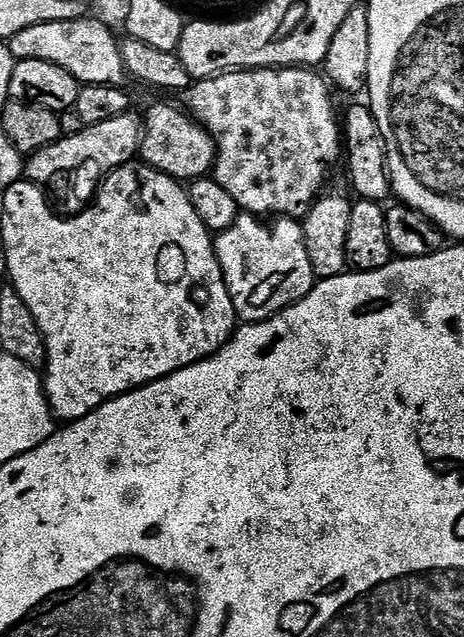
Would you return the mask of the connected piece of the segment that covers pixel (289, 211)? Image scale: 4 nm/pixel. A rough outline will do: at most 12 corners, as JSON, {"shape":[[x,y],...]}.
{"shape":[[323,75],[188,85],[241,213],[300,218],[342,152]]}

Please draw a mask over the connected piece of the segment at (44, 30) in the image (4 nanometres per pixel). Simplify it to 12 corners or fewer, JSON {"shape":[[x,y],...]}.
{"shape":[[83,16],[6,41],[15,60],[54,62],[82,86],[123,85],[117,33]]}

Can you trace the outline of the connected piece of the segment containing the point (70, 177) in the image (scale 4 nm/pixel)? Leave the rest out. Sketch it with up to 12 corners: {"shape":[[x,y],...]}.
{"shape":[[129,110],[31,153],[23,175],[84,206],[133,163],[142,120]]}

